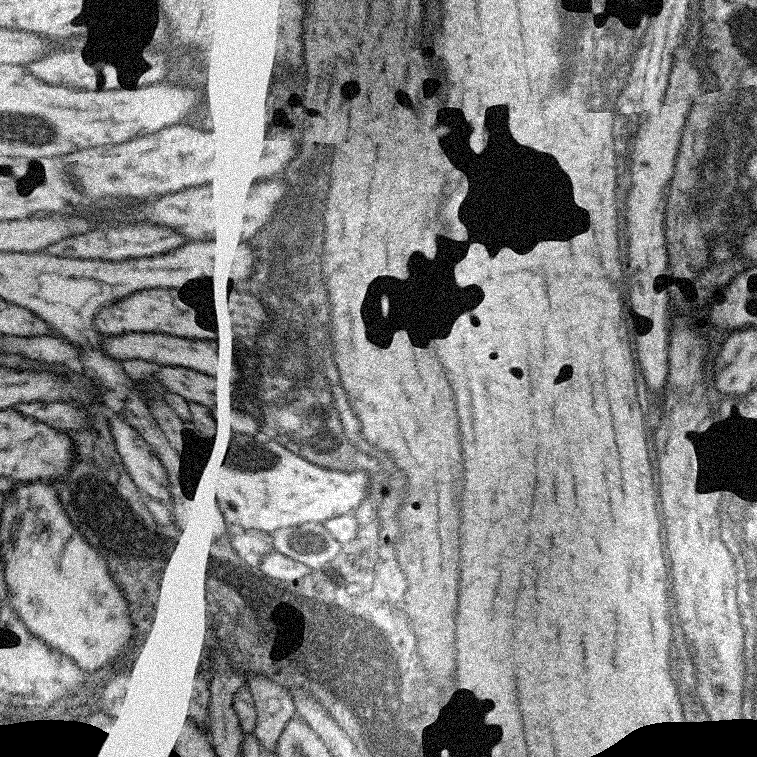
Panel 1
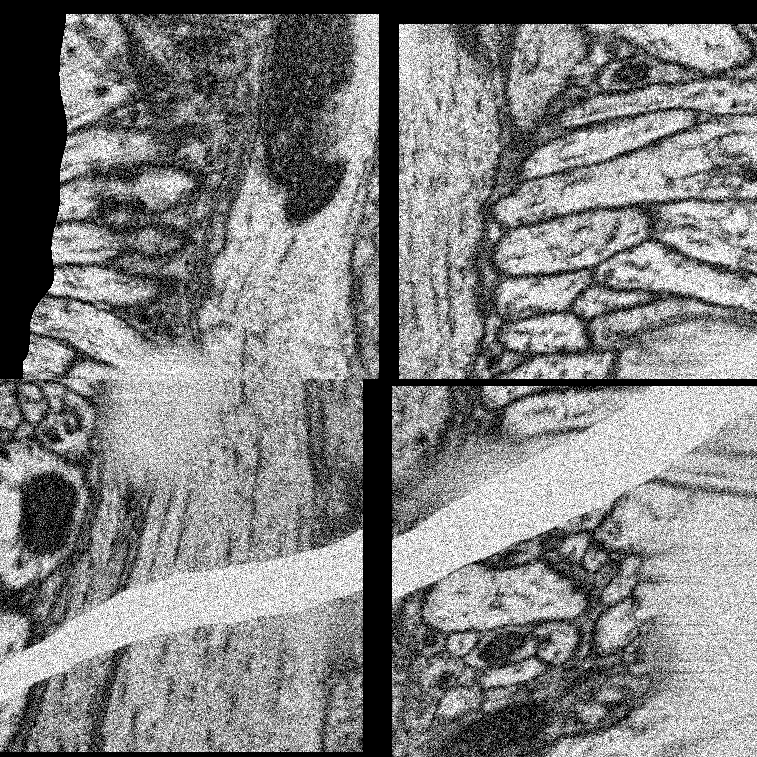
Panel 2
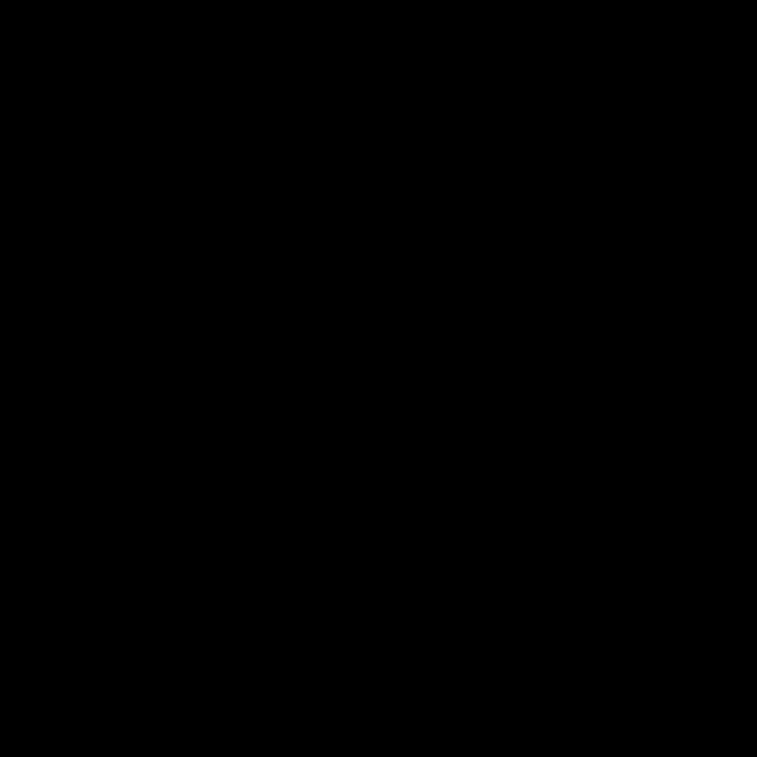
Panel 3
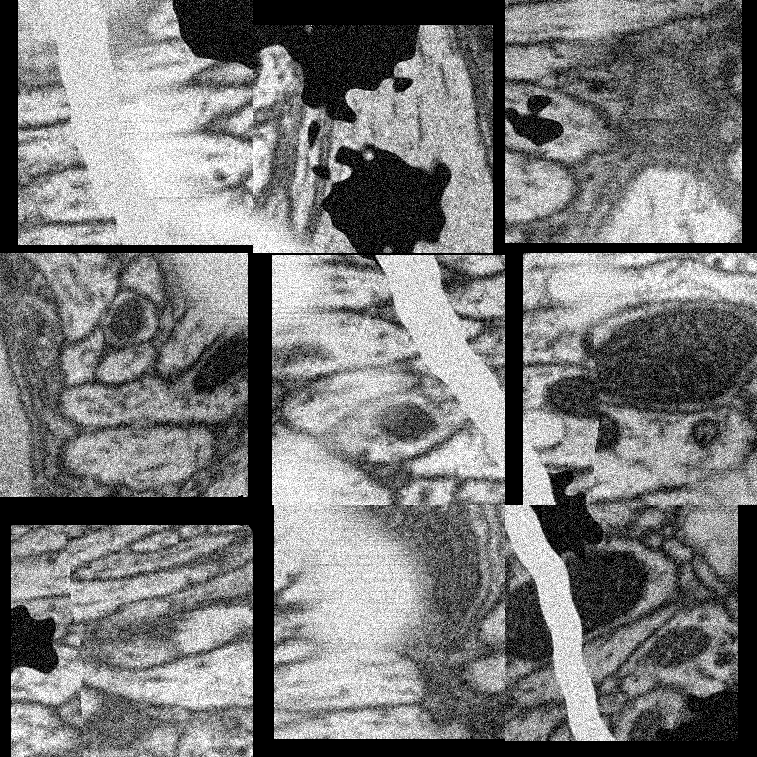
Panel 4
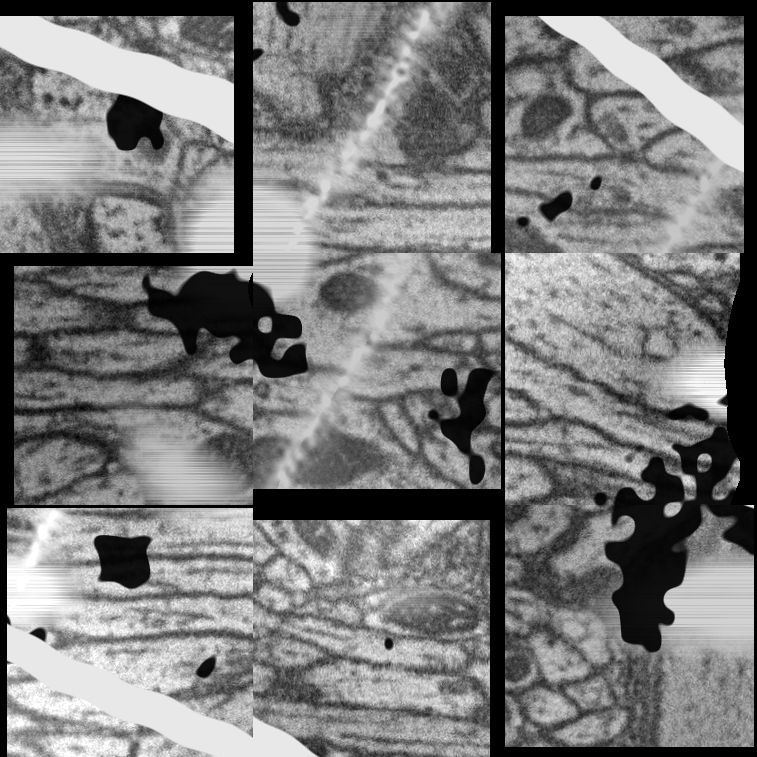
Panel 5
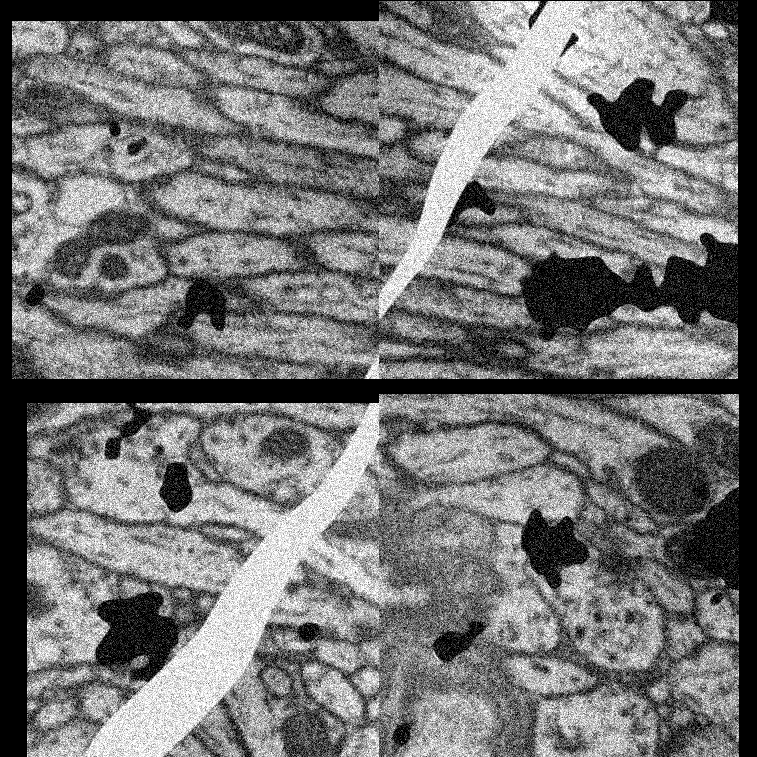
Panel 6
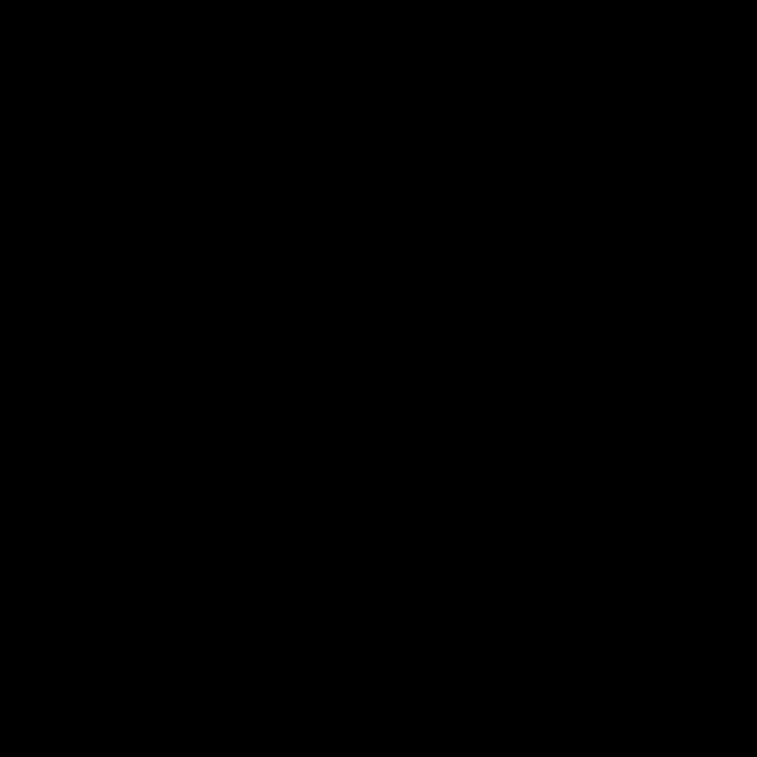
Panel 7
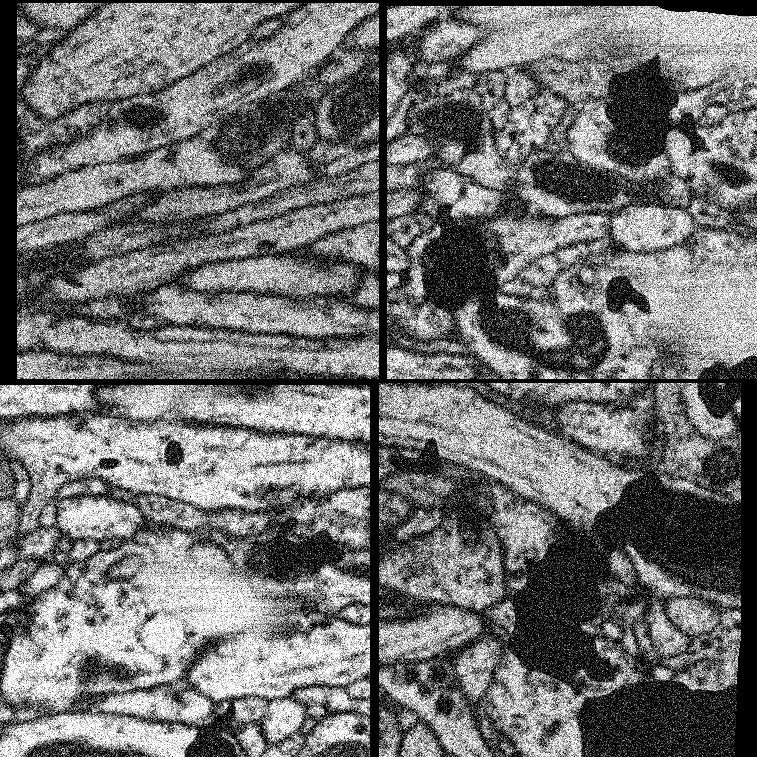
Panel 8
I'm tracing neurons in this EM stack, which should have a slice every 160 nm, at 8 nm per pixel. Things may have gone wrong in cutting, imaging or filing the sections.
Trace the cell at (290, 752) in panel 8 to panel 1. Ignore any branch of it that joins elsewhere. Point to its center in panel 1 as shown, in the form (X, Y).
(277, 566)

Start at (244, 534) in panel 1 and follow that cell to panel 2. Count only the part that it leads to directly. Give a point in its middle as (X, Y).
(559, 642)

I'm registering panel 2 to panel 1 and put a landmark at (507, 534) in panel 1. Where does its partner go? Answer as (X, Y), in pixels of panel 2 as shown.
(280, 636)

